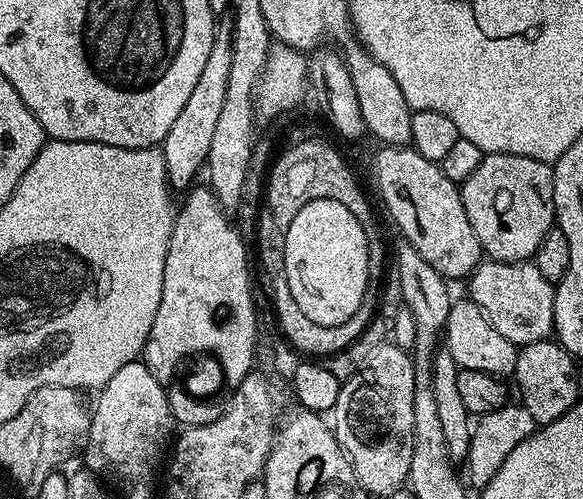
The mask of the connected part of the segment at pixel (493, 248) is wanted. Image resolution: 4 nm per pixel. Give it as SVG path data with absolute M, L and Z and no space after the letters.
M485 154L482 164L474 168L474 176L460 186L460 195L481 251L493 262L535 259L538 244L554 229L554 180L547 162L517 154Z

